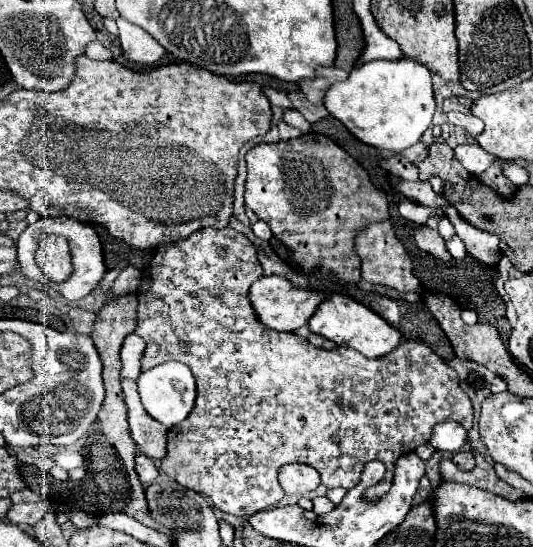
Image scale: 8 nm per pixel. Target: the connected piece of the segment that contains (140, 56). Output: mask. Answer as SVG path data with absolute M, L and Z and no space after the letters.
M118 18L118 28L120 28L120 46L128 60L148 66L158 62L166 54L166 50L156 40L152 40L152 36L144 32L140 26L130 24L124 18Z

